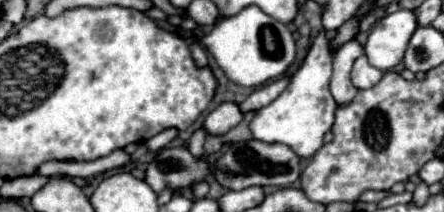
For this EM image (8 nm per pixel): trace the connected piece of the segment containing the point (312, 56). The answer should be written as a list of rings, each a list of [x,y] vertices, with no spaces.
[[[319,33],[313,39],[313,45],[303,65],[291,77],[287,89],[273,103],[259,109],[257,115],[253,117],[249,129],[255,139],[263,143],[283,143],[291,147],[299,157],[311,157],[323,145],[323,135],[331,129],[335,119],[335,109],[337,109],[329,93],[331,59],[333,55],[329,53],[325,33]]]

